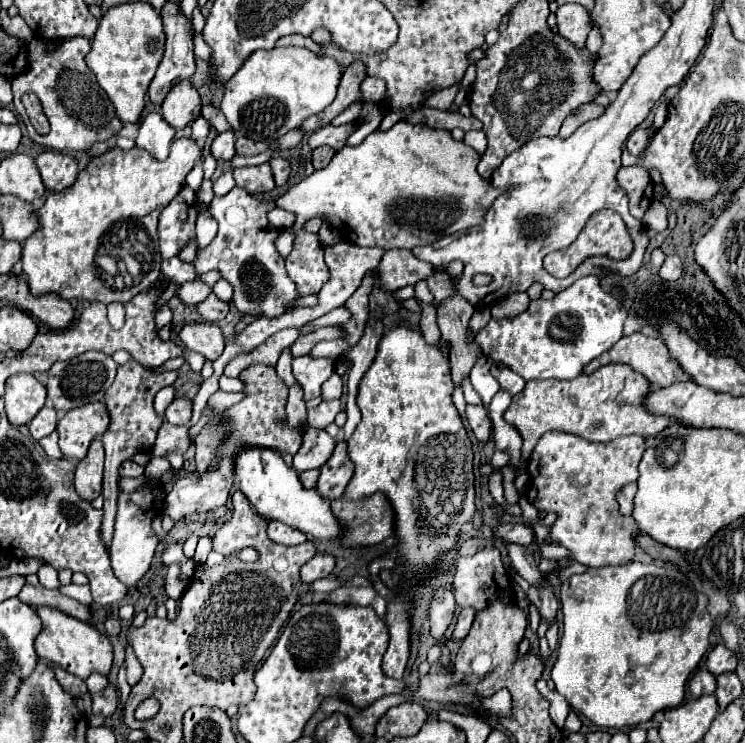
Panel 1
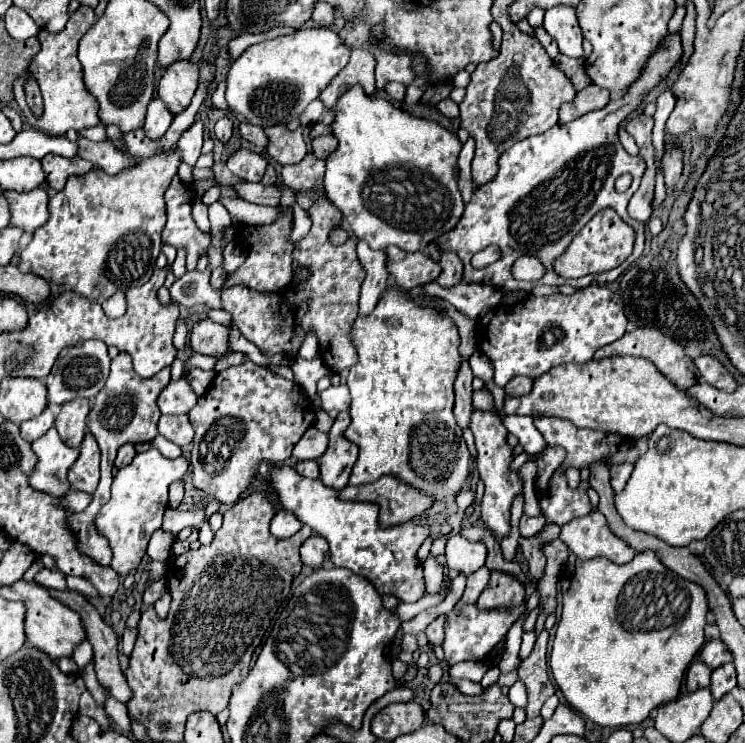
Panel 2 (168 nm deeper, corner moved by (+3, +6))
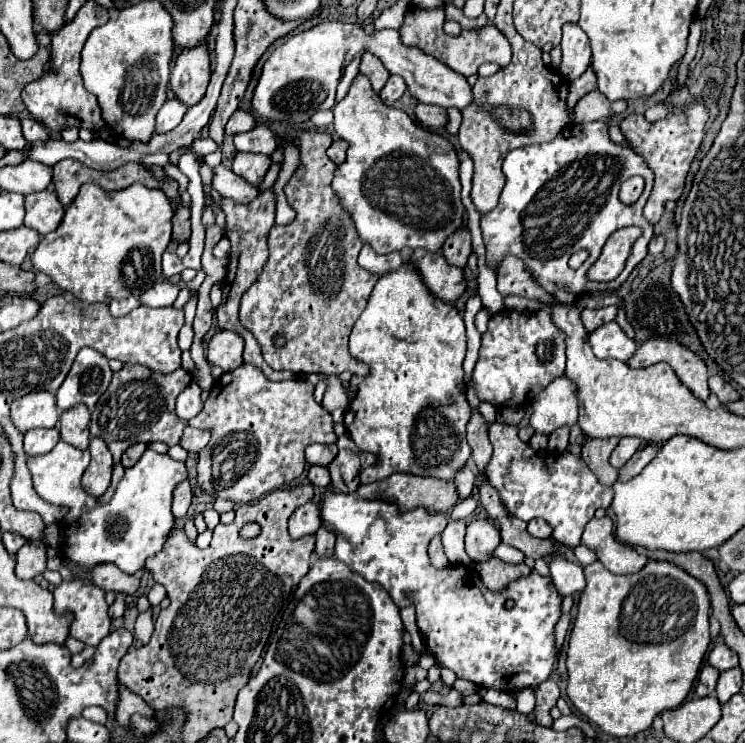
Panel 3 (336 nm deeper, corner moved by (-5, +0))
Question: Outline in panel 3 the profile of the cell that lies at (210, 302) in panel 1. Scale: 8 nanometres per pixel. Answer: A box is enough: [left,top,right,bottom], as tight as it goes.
[240,131,378,377]

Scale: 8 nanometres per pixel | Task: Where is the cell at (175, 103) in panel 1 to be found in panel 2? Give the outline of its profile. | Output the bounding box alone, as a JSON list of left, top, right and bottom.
[158,59,198,115]

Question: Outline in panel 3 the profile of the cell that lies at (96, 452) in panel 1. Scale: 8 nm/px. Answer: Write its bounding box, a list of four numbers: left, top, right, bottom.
[82,439,112,497]

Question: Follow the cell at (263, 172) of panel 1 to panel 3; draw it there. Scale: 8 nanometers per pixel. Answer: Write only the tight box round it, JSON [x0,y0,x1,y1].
[232,153,270,187]

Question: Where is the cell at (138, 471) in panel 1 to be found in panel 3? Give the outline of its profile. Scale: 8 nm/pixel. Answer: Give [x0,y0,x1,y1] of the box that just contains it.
[122,443,146,467]

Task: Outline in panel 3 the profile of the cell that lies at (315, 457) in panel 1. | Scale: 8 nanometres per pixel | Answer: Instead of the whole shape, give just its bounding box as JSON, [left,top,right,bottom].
[306,443,338,465]

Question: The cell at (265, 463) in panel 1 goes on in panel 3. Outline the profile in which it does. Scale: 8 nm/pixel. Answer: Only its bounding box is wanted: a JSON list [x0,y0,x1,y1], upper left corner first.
[320,491,562,693]

